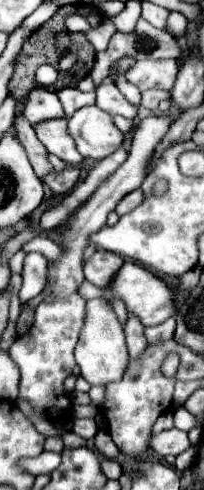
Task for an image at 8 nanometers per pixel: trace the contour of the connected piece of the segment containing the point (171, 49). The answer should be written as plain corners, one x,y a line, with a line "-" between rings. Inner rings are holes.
139,18
133,32
129,32
129,34
115,32
111,36
107,50
97,54
95,66
91,70
95,88
99,88
103,78
109,74
111,62
121,60
127,54
133,54
135,60
143,60
143,58
175,58
175,60
179,60
181,48
169,32
151,26
145,18

